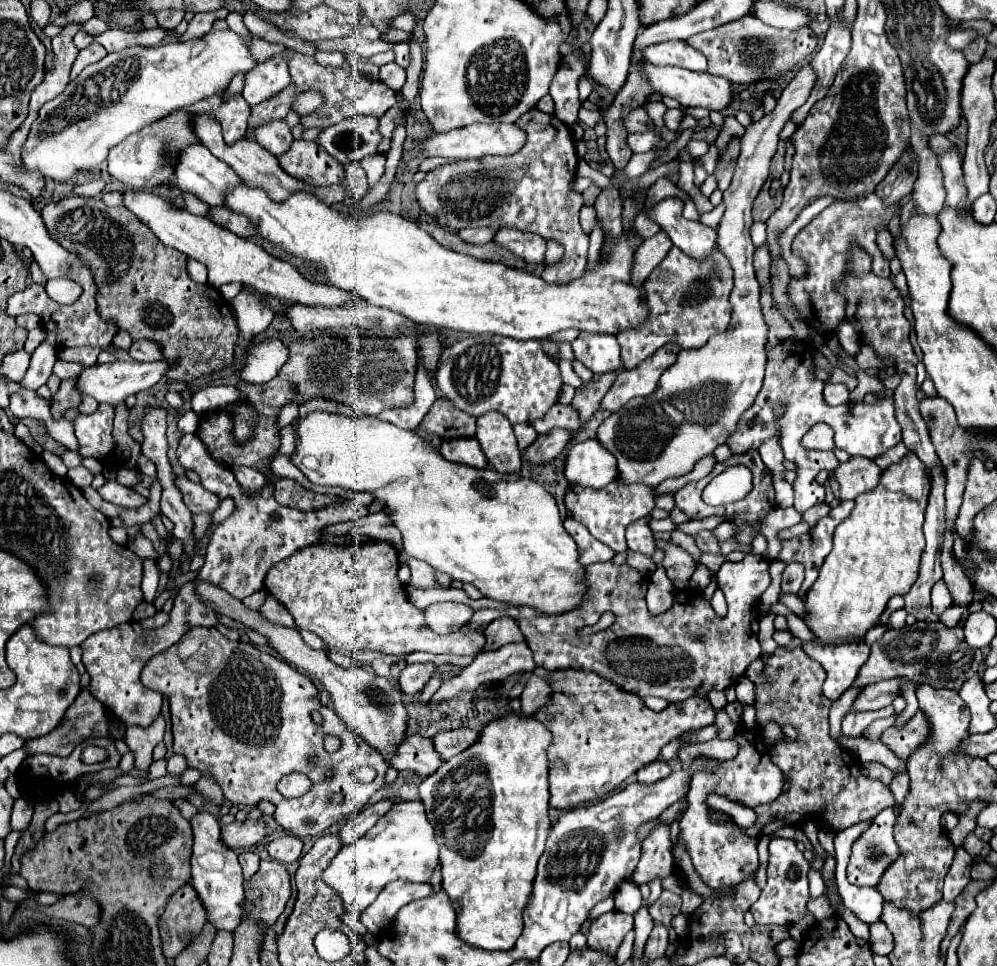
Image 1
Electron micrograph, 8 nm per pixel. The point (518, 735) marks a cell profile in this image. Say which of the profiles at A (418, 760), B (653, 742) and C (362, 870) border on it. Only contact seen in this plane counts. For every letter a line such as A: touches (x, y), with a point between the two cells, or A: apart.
A: touches (433, 772)
B: touches (547, 755)
C: touches (432, 825)

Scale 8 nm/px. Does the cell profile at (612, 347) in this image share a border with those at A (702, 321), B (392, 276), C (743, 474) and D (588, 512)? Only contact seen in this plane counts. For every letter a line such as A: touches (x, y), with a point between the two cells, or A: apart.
A: touches (620, 352)
B: touches (599, 332)
C: apart
D: apart

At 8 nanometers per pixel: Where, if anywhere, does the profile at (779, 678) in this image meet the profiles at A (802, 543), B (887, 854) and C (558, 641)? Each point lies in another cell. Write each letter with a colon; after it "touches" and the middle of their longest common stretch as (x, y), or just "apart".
A: apart
B: touches (882, 810)
C: touches (751, 663)

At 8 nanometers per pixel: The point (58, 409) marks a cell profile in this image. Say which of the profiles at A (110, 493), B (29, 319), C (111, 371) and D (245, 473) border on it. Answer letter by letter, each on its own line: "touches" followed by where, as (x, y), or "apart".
A: apart
B: apart
C: touches (76, 388)
D: apart

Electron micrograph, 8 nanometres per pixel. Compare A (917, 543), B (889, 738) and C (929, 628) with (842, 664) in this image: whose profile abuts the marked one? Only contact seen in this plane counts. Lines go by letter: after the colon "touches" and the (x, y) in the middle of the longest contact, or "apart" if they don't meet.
A: touches (823, 644)
B: apart
C: touches (861, 666)

